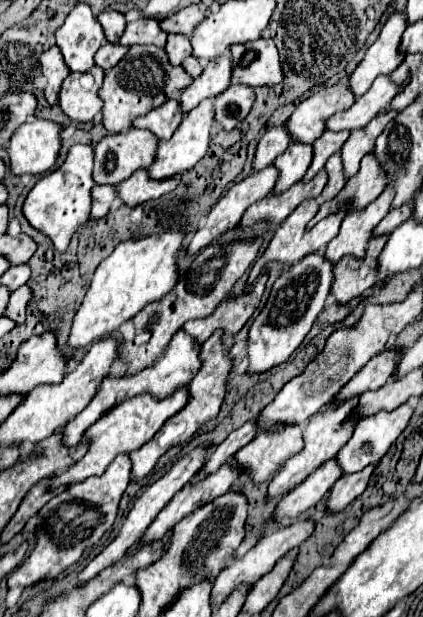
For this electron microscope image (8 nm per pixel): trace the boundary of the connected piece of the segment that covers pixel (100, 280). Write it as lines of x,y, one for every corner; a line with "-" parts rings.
179,228
175,232
159,232
149,234
139,240
121,242
95,270
91,286
85,294
85,300
75,316
69,346
79,348
87,346
103,336
109,336
117,330
125,320
133,318
143,306
153,300
161,300
179,280
177,252
183,246
185,230

